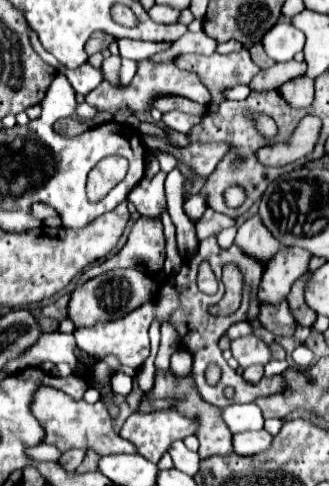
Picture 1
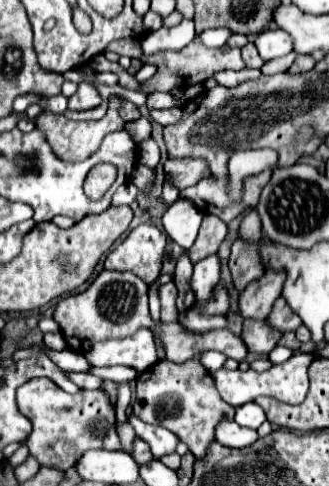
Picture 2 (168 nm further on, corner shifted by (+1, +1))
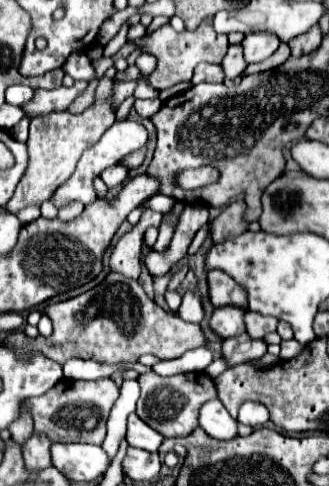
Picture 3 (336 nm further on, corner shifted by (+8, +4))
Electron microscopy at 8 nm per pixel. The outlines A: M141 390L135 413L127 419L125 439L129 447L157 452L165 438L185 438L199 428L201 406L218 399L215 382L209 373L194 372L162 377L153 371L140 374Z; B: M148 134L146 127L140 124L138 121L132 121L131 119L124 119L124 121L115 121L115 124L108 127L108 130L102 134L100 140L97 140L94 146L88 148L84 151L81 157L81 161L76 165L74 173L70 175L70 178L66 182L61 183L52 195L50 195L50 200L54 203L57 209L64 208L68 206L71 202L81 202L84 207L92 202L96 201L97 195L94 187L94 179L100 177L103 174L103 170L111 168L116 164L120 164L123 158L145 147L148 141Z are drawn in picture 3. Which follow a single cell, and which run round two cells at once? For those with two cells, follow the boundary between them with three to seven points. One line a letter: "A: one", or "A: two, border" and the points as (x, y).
A: two, border (135, 412), (149, 425), (164, 438)
B: one

